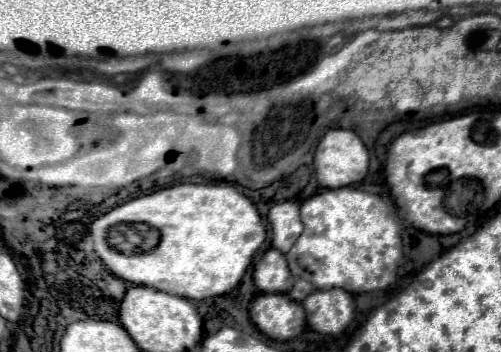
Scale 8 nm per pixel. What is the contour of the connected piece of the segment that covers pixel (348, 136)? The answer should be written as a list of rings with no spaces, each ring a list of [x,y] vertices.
[[[330,129],[318,143],[318,149],[314,153],[314,167],[316,167],[316,179],[322,187],[338,189],[354,185],[368,175],[368,149],[354,131]]]

